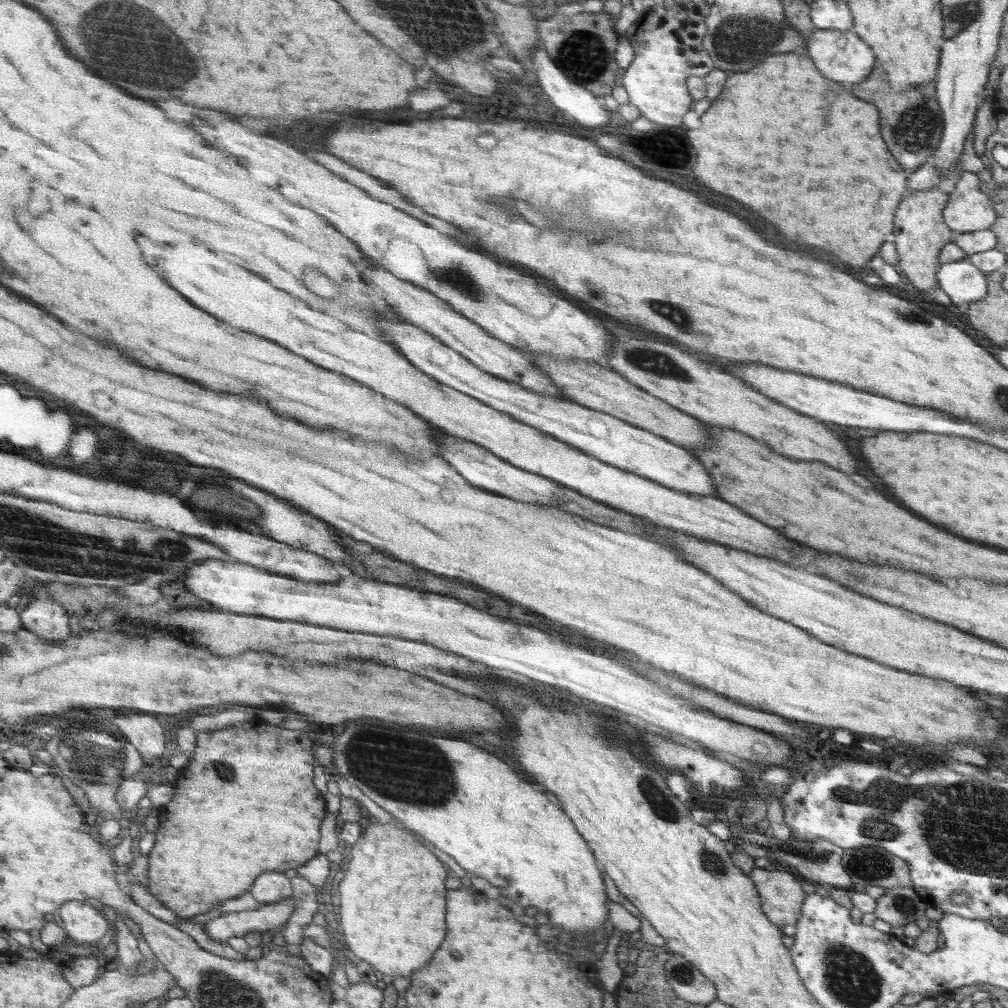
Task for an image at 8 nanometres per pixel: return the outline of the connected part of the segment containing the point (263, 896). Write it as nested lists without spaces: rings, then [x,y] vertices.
[[[276,871],[266,872],[258,876],[256,880],[258,884],[254,884],[254,890],[248,892],[258,903],[262,905],[274,904],[280,900],[290,898],[292,888],[290,888],[290,880],[285,874]]]

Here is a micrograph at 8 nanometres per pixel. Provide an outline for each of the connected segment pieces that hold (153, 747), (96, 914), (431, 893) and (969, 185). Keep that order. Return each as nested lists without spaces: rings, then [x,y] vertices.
[[[152,714],[138,716],[120,716],[114,722],[122,729],[132,744],[138,747],[146,761],[164,757],[166,752],[166,732],[164,724],[158,722]]]
[[[71,901],[58,912],[65,930],[80,944],[96,943],[110,930],[105,914],[86,901]]]
[[[370,818],[370,824],[364,826],[362,836],[354,843],[344,865],[345,875],[338,886],[340,907],[336,912],[347,952],[353,959],[364,960],[374,970],[393,977],[411,976],[414,970],[426,966],[448,932],[448,924],[444,924],[444,880],[448,878],[444,864],[430,850],[426,850],[400,820],[396,819],[394,826],[392,823],[371,823]]]
[[[962,172],[957,183],[949,189],[944,221],[954,234],[989,229],[996,214],[992,200],[978,190],[980,178],[974,172]]]

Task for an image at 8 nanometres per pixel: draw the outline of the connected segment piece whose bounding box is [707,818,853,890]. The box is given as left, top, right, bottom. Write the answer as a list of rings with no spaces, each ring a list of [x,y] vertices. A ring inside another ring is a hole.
[[[717,820],[708,822],[707,827],[710,829],[711,833],[714,833],[716,836],[722,837],[722,840],[726,840],[726,846],[733,851],[734,846],[739,846],[747,852],[750,856],[750,859],[760,858],[762,856],[769,858],[776,858],[776,861],[782,860],[787,862],[790,866],[794,867],[798,873],[800,873],[800,879],[806,878],[810,882],[815,883],[816,885],[822,885],[827,888],[833,889],[852,889],[850,882],[850,876],[846,874],[844,868],[842,867],[842,852],[843,848],[836,846],[833,842],[824,839],[795,839],[794,837],[789,837],[787,840],[780,840],[776,837],[766,837],[764,834],[761,834],[757,829],[753,828],[750,830],[739,830],[740,839],[738,837],[733,837],[731,835],[730,829],[727,825],[727,820]]]

